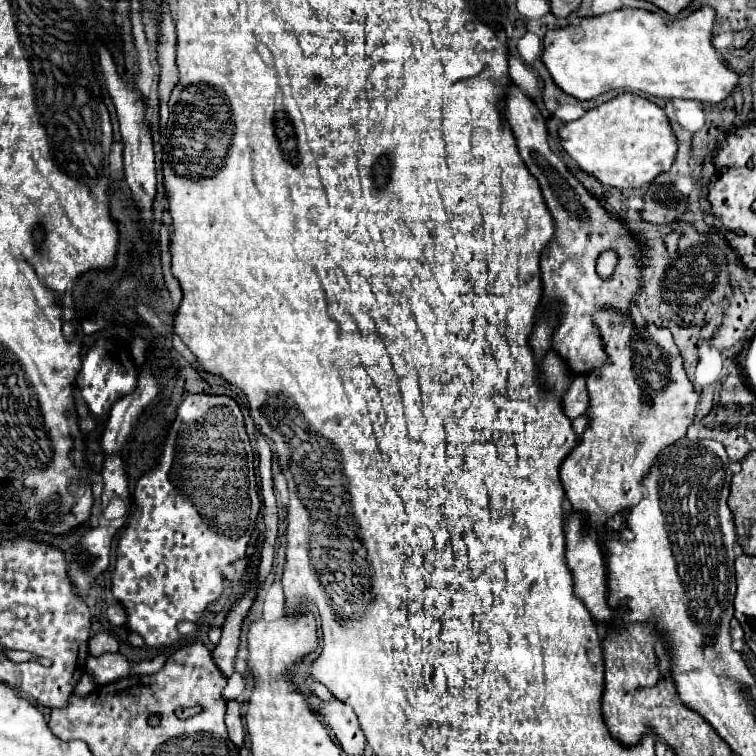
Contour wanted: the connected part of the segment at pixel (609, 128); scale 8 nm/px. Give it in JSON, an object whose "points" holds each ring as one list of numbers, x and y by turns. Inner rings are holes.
{"points":[[622,92,574,122,558,130,562,148,586,172,604,186,638,188,650,184,658,174,666,172,676,158,676,136,662,108,636,94]]}

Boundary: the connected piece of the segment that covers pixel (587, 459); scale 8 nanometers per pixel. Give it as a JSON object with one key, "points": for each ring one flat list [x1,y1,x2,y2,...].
{"points":[[602,308,592,316,594,316,592,322,596,324,602,336,608,360,604,366,596,368,596,372,588,372,586,376,586,388,590,400,586,410,588,426,578,446,562,462,560,480,572,508,588,512,588,522,596,530,602,530,604,522,610,516,622,512,624,508,630,508,640,500,640,480,648,474,660,450,668,448,670,444,686,436,686,428,692,424,696,416,700,396,682,368,678,346,674,344,668,328,660,328,656,324,646,324,644,328,638,328,630,316,620,314,618,310,612,308]]}

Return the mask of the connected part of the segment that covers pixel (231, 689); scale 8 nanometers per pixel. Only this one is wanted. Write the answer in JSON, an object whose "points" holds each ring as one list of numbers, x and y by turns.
{"points":[[232,674,232,676,228,678,228,684,226,684,224,692,222,692,224,700,226,700,226,702,236,700,236,698,240,696,242,688,244,688,244,678,242,678,242,674]]}

